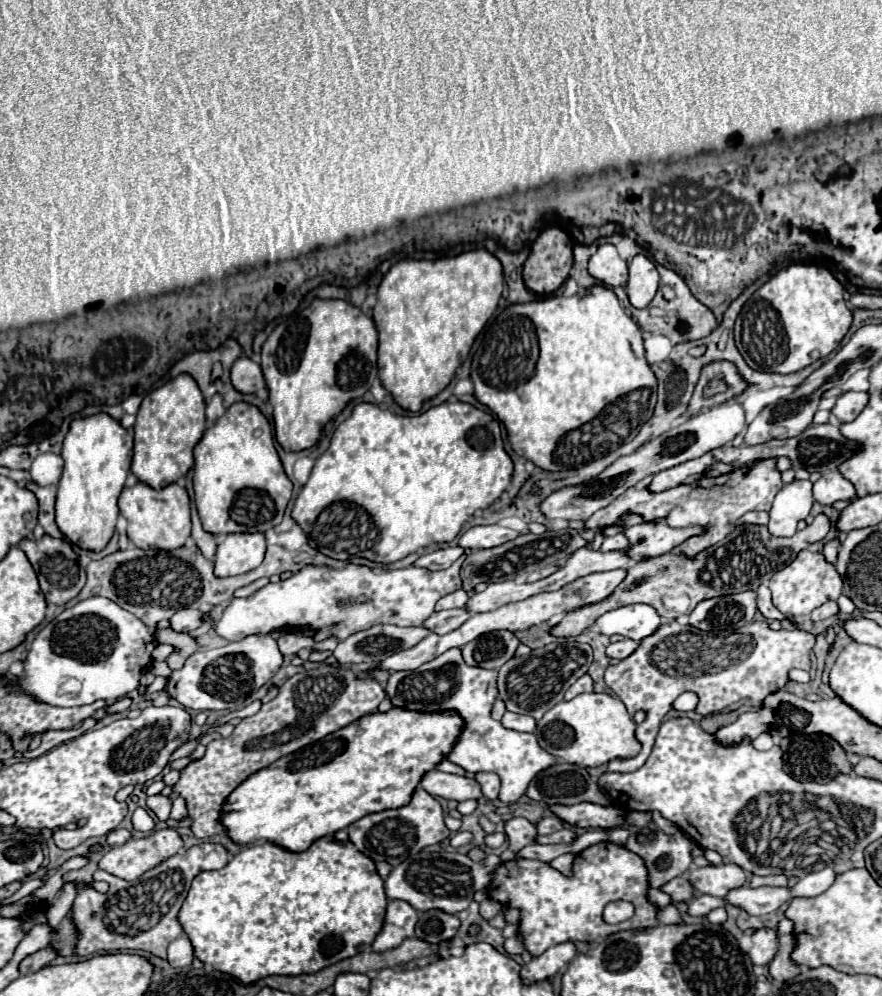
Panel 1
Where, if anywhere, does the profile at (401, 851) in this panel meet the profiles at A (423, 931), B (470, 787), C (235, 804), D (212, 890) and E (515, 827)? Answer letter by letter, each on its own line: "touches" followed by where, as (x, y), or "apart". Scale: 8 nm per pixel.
A: apart
B: touches (427, 792)
C: touches (383, 810)
D: touches (360, 851)
E: apart

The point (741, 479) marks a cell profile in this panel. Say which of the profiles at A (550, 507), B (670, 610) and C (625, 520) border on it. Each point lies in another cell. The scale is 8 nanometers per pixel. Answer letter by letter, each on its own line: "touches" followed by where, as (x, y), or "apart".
A: touches (608, 504)
B: touches (691, 556)
C: touches (632, 511)

